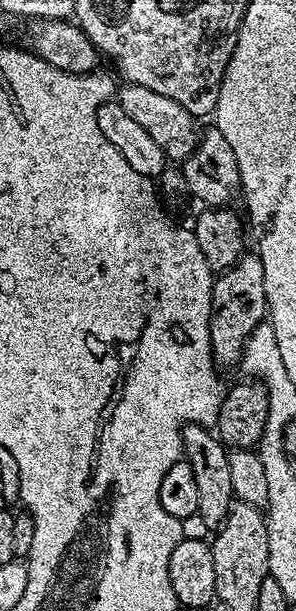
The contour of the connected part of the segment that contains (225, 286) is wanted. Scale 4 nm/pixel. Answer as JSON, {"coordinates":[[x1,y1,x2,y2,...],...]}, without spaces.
{"coordinates":[[243,252,236,264,215,276,214,287,210,290,210,355,215,366,237,366,252,331,256,331,256,327,263,324,267,317,264,263,257,252]]}

